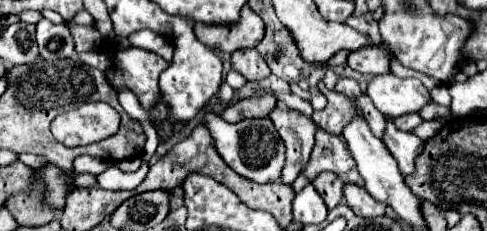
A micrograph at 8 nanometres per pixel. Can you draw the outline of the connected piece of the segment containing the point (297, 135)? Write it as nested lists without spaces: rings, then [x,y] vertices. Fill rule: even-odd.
[[[274,108],[270,118],[286,144],[286,164],[282,170],[282,182],[292,184],[310,158],[316,124],[312,122],[312,118],[290,108]]]

